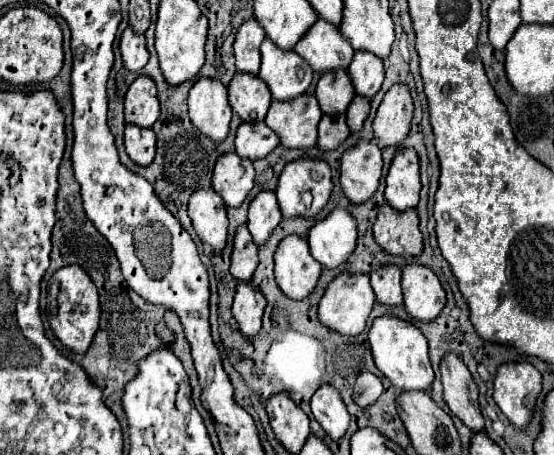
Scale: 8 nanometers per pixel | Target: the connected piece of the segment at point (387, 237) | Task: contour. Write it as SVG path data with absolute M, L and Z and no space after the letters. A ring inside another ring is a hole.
M383 204L373 224L373 236L383 252L393 256L407 258L423 252L423 236L419 232L419 218L415 210L395 212Z

